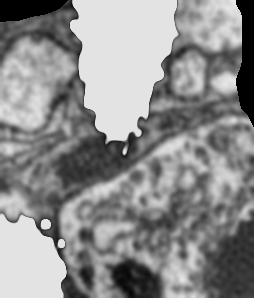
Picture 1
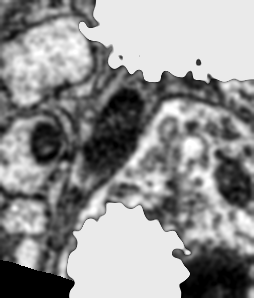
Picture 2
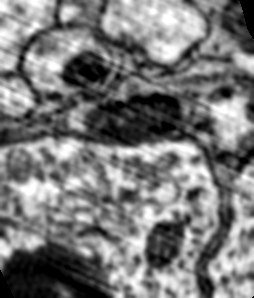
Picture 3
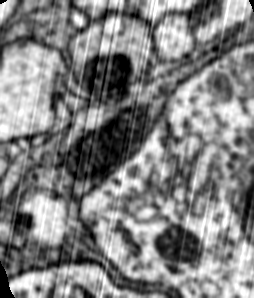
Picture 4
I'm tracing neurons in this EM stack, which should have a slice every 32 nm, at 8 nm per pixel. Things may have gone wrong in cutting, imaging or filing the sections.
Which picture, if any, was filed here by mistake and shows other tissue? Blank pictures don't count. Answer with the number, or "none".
none

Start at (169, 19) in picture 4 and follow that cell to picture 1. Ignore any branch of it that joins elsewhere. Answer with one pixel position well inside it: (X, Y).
(188, 74)

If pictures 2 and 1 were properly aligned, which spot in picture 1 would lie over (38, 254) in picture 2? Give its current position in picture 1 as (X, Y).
(225, 94)

